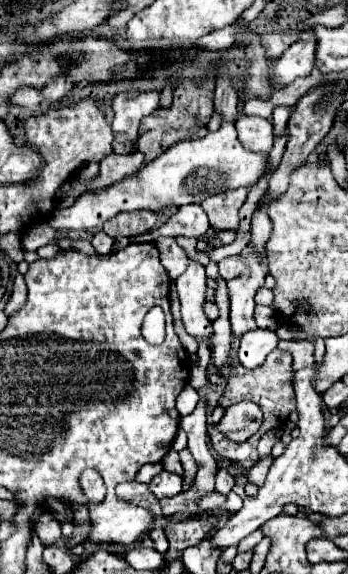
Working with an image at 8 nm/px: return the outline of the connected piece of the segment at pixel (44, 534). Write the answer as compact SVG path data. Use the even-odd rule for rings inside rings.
M48 510L43 512L45 513L43 513L36 522L35 532L44 545L51 545L61 536L61 524L55 521L50 513L47 513L49 512Z

